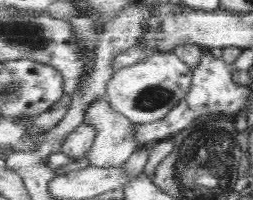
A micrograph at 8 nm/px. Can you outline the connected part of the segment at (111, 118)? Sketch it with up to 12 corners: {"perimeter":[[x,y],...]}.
{"perimeter":[[98,100],[84,121],[98,125],[90,165],[124,163],[137,148],[128,118]]}

